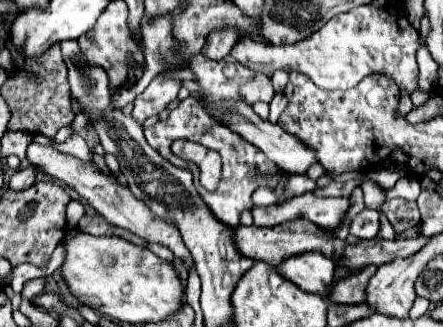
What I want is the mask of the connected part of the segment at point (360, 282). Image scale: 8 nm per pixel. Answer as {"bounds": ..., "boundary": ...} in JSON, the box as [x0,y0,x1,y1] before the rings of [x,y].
{"bounds":[331,266,375,304],"boundary":[[[367,266],[361,270],[361,274],[349,274],[341,282],[333,286],[331,300],[339,304],[357,304],[365,300],[365,286],[369,284],[369,278],[375,274],[375,266]]]}

